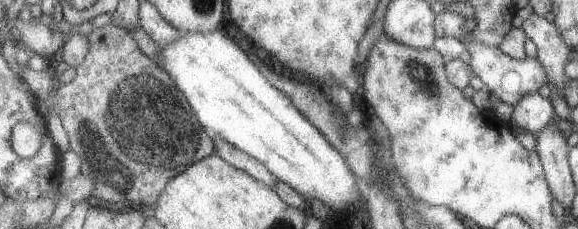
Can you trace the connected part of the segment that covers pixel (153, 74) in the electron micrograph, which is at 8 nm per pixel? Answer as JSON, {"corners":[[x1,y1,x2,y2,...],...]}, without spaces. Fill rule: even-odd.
{"corners":[[113,24,104,25,98,29,95,28,89,34,88,41,90,42,88,55,86,56,85,62,81,64,81,66,78,66,77,75,74,80,66,85,61,84,57,86,47,101,51,106,55,107,56,111,62,116,63,126,68,132,69,149,73,150,73,152,81,158,81,172,90,176,96,182,93,199,97,203,109,206,109,208,115,211,143,208,152,212,155,210,158,199,164,192,167,183,174,176,177,176,192,164,203,160,206,156,215,154,215,140,213,135,201,124,190,102,179,92,179,88,172,79,172,76,143,52,137,39,127,29]]}

